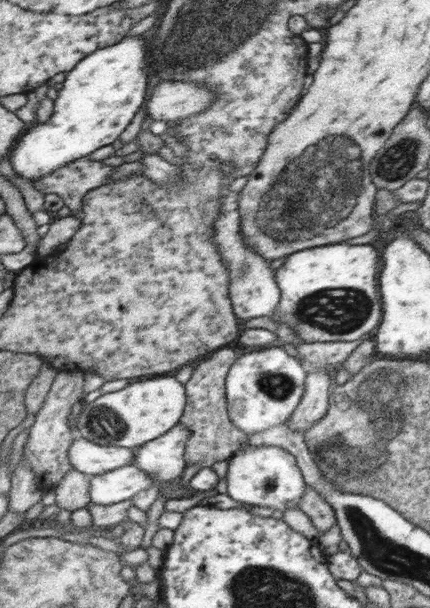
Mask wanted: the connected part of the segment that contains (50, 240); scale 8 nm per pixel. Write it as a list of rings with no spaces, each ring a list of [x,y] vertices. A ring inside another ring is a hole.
[[[73,214],[63,217],[50,225],[50,230],[42,238],[37,247],[37,257],[49,257],[51,252],[57,250],[57,246],[68,243],[77,235],[79,228],[81,228],[81,216]]]

